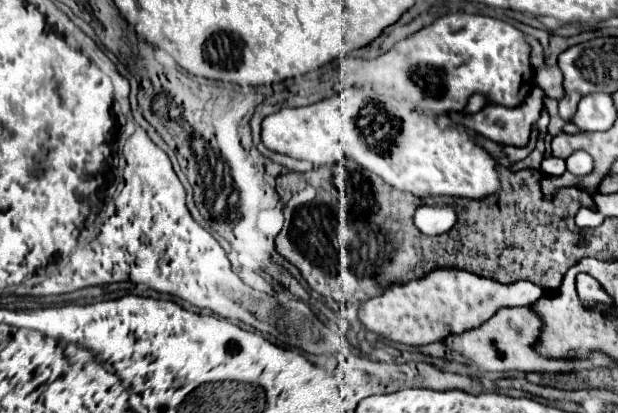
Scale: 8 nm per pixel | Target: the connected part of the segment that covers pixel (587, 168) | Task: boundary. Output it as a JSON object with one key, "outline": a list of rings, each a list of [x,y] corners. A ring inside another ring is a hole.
{"outline":[[[575,151],[566,160],[566,169],[576,176],[586,177],[594,171],[594,159],[586,151]]]}

